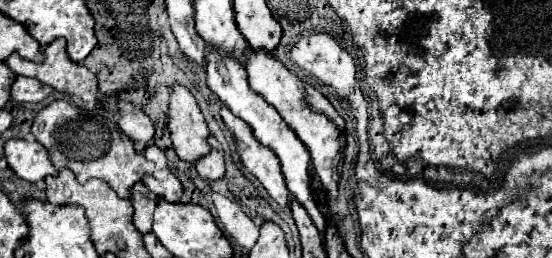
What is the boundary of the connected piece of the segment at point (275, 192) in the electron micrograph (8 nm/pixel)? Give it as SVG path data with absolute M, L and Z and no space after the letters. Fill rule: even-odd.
M222 106L220 114L222 114L226 128L230 130L230 134L236 140L236 148L238 148L244 168L260 180L260 184L268 190L268 194L282 208L290 208L292 194L288 192L288 186L284 184L284 174L282 174L278 156L270 148L266 148L258 140L254 140L254 134L248 128L248 124L244 120L240 120L238 116L234 116L226 106Z

